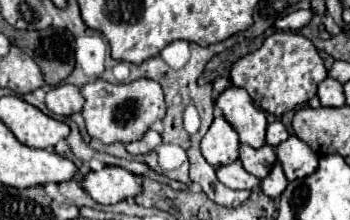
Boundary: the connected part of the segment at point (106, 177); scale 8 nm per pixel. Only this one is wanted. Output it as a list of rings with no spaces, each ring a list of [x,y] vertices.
[[[105,166],[97,172],[85,174],[81,186],[99,204],[117,204],[141,192],[139,178],[117,166]]]

